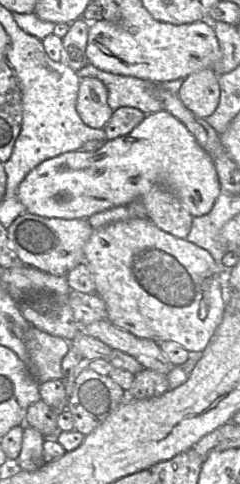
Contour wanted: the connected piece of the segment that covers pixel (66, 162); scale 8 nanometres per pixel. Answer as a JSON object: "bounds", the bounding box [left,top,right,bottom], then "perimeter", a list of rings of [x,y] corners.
{"bounds":[17,110,222,219],"perimeter":[[[165,110],[148,114],[129,134],[121,136],[114,140],[107,140],[105,144],[94,152],[67,152],[57,157],[48,159],[34,168],[22,181],[18,187],[17,197],[20,202],[26,207],[26,211],[31,214],[39,215],[47,218],[62,218],[62,219],[88,219],[93,214],[118,207],[126,206],[128,203],[134,200],[140,200],[140,198],[146,194],[153,186],[162,186],[172,191],[182,202],[185,208],[193,217],[203,216],[209,213],[221,193],[222,189],[218,179],[215,165],[209,156],[209,154],[198,144],[195,137],[190,133],[186,126],[174,117],[172,114]]]}

